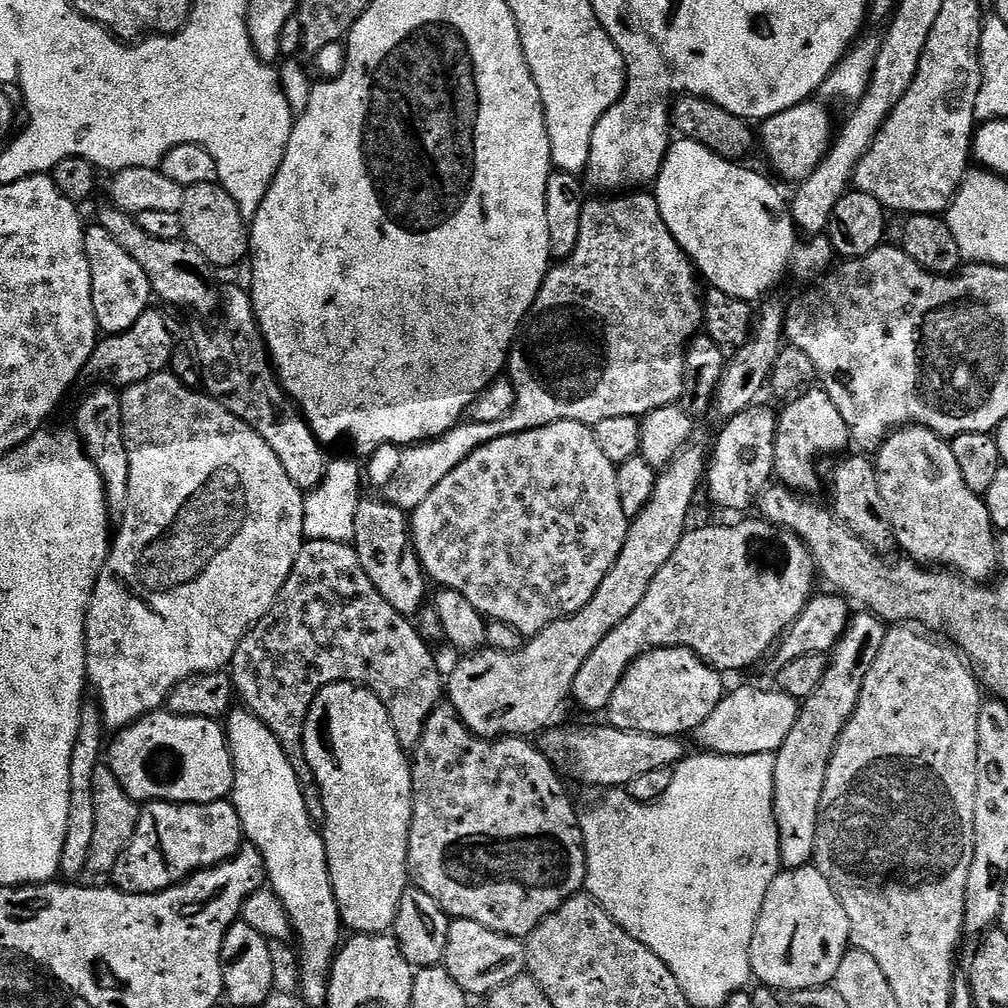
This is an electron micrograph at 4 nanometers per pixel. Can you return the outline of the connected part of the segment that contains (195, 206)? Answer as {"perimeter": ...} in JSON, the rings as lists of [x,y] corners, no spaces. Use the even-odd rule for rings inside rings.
{"perimeter":[[[219,183],[199,184],[185,188],[184,240],[208,259],[217,270],[232,268],[250,252],[250,224],[240,212],[238,202]]]}

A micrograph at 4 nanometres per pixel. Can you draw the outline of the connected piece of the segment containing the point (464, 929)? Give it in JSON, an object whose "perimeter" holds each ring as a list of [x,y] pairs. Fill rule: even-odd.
{"perimeter":[[[453,919],[448,926],[443,967],[469,997],[487,997],[514,978],[525,975],[528,953],[523,939],[490,930],[473,920]]]}

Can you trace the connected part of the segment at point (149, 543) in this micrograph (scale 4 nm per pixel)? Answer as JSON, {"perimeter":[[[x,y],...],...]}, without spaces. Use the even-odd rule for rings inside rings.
{"perimeter":[[[165,370],[156,376],[151,376],[148,380],[127,385],[123,389],[120,405],[122,406],[122,422],[124,423],[124,437],[126,438],[126,454],[130,458],[130,498],[124,507],[124,515],[119,517],[118,524],[120,524],[120,529],[117,532],[115,529],[114,539],[110,544],[108,561],[104,563],[104,569],[100,571],[100,576],[96,580],[96,588],[92,592],[92,600],[88,603],[88,621],[84,627],[84,633],[86,634],[86,654],[88,655],[88,675],[86,680],[90,685],[91,691],[92,688],[96,691],[97,698],[95,697],[95,699],[98,701],[98,707],[104,719],[104,727],[108,730],[129,728],[135,720],[141,720],[144,716],[149,716],[151,712],[161,711],[167,705],[168,696],[174,690],[174,686],[178,686],[186,678],[201,676],[204,672],[218,672],[227,669],[234,658],[234,650],[238,650],[242,638],[274,606],[274,602],[278,598],[278,594],[282,590],[286,578],[290,578],[290,570],[294,570],[294,562],[306,542],[303,530],[305,493],[301,492],[298,486],[294,486],[294,482],[290,482],[290,474],[286,474],[285,468],[282,467],[282,462],[278,462],[278,454],[274,454],[274,450],[270,450],[270,446],[266,446],[263,438],[249,424],[237,418],[225,404],[220,403],[219,400],[205,394],[203,391],[195,388],[187,388],[171,371]]]}

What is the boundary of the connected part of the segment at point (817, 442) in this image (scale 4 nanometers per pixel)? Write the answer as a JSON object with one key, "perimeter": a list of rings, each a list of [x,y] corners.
{"perimeter":[[[813,390],[785,403],[779,409],[778,419],[776,476],[787,488],[793,488],[801,494],[816,494],[812,492],[820,488],[820,472],[816,469],[820,452],[843,453],[843,448],[849,447],[852,435],[846,426],[846,418],[842,418],[838,406],[834,406],[827,392]]]}

